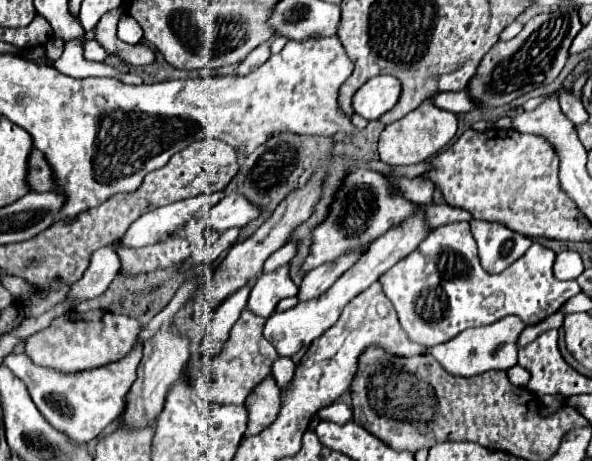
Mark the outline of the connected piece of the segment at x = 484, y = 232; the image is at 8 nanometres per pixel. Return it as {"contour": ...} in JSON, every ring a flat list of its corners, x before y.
{"contour":[[471,220,471,234,477,240,479,246,479,258,481,266,491,274,501,273,507,266,511,266,533,242,509,230,507,226,501,226,499,222,483,222,483,220]]}

